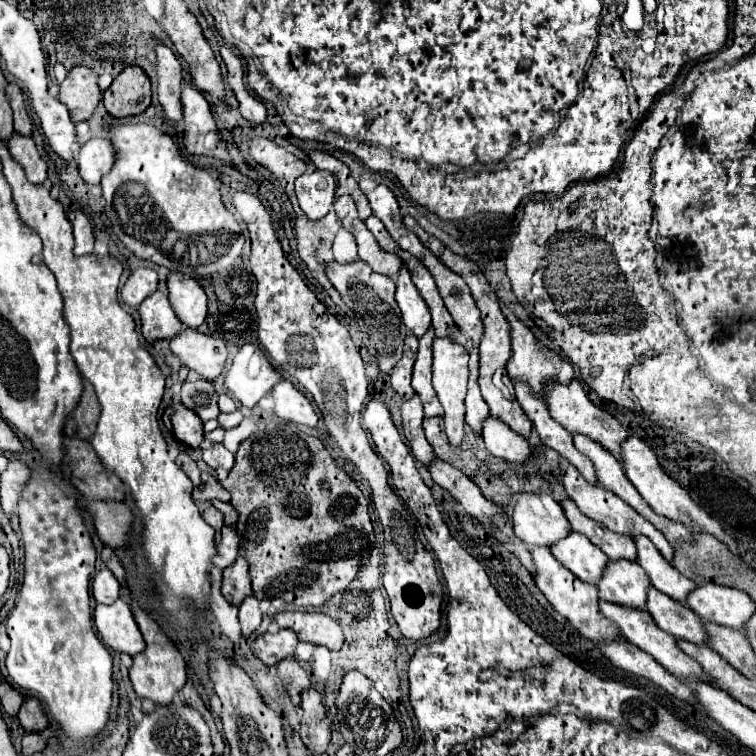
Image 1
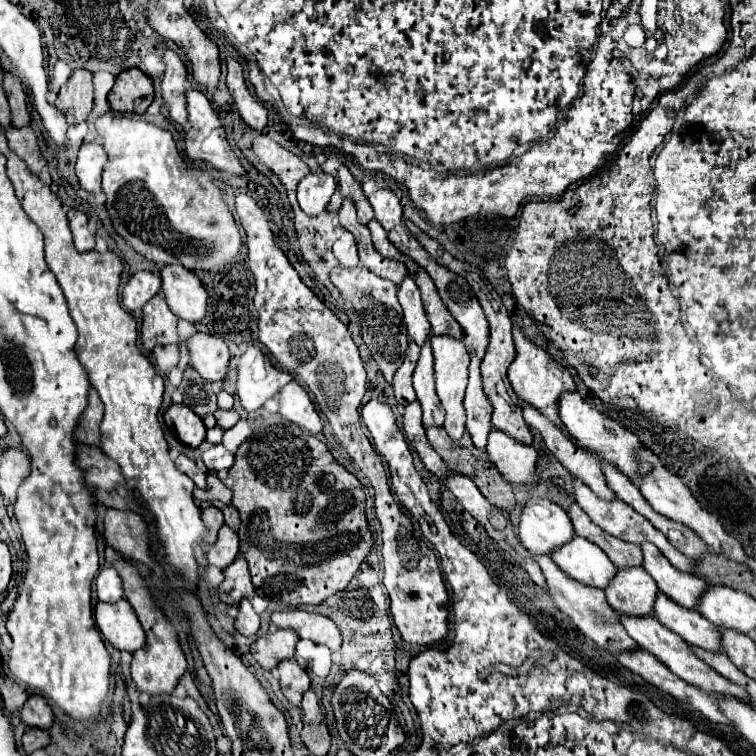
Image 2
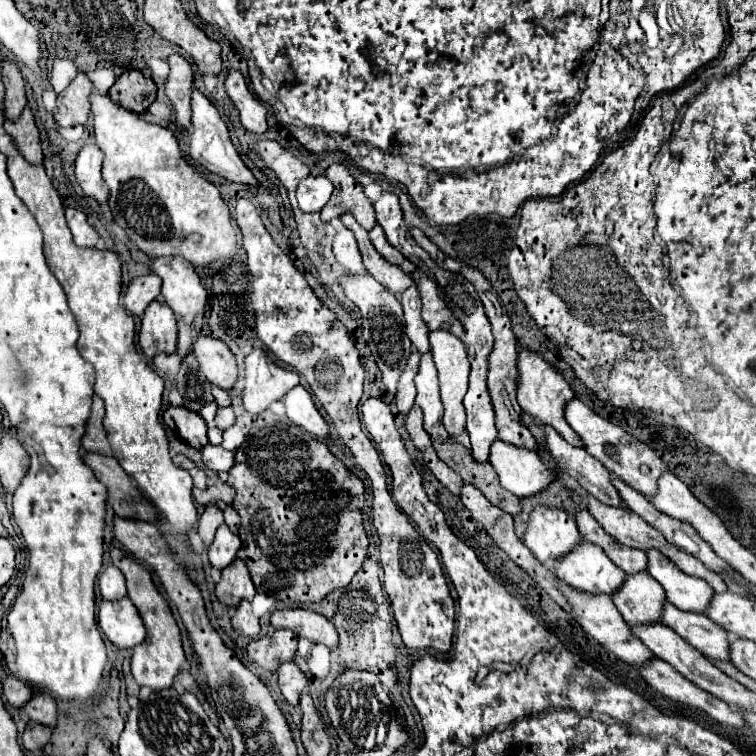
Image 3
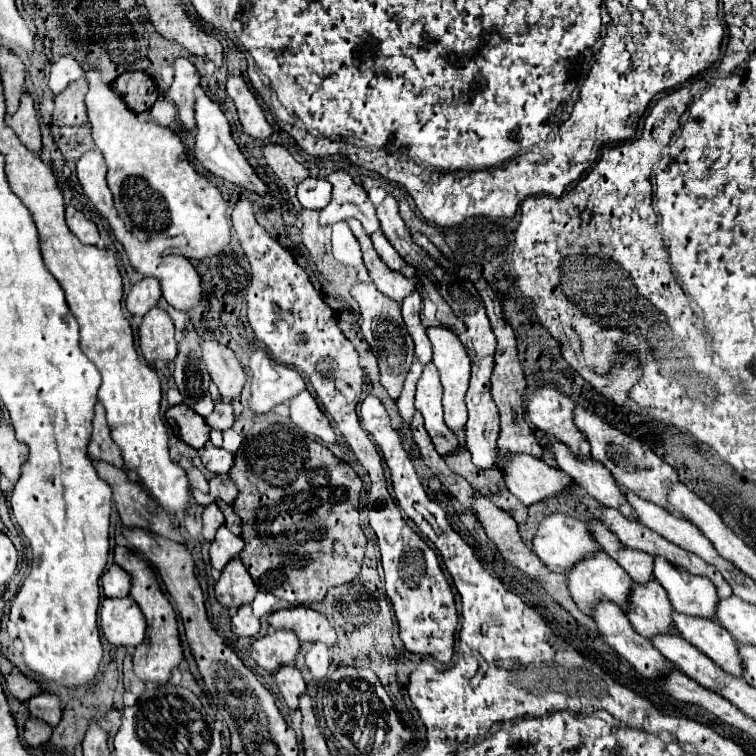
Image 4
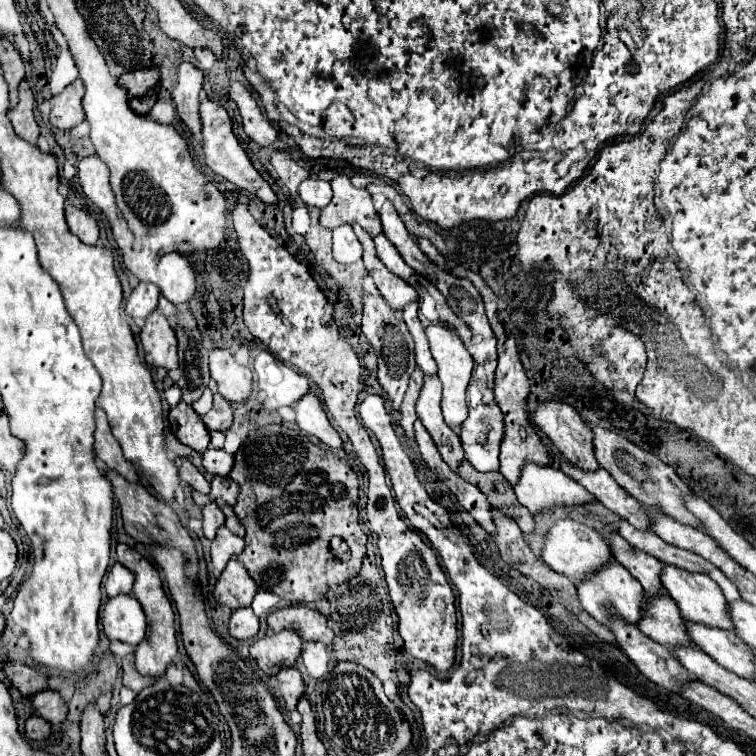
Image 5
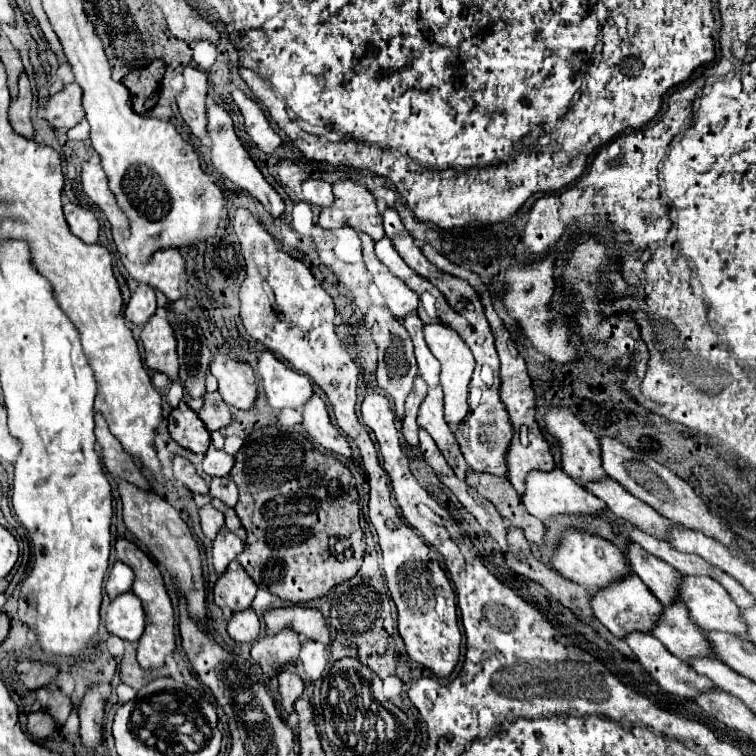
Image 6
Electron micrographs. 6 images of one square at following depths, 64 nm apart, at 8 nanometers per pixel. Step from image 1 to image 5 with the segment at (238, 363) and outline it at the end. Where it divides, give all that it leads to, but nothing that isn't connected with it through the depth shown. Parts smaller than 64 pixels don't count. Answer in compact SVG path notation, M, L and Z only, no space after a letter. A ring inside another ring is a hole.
M266 350L256 356L254 372L258 376L258 388L264 394L264 406L268 410L292 406L310 392L310 384L304 374L288 368Z

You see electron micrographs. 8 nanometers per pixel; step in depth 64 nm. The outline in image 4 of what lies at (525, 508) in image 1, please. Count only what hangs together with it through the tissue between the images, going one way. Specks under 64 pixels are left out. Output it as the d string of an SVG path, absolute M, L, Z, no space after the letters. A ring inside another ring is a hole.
M552 514L540 522L540 528L534 538L534 552L548 568L564 572L564 570L570 570L572 566L576 566L580 560L600 552L600 544L592 538L592 534L584 522L580 522L572 516L566 516L566 514Z

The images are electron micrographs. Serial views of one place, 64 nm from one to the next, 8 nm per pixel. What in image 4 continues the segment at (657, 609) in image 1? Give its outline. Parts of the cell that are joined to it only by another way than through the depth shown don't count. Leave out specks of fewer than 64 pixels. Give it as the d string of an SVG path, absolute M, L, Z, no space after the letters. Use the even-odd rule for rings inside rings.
M674 612L674 626L682 638L686 638L692 646L704 652L710 660L714 660L722 670L742 676L744 670L740 668L740 654L736 652L736 640L732 634L714 620L694 618Z

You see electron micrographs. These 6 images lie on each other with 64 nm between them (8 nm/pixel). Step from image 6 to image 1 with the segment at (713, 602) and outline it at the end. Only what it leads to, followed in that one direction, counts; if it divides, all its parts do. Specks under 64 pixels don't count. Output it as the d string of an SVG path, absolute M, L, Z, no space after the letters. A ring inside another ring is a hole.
M636 536L636 546L638 546L636 562L646 570L654 588L686 604L688 592L692 592L692 588L696 588L698 584L694 584L694 580L688 580L686 576L676 572L676 568L668 564L668 560L654 548L654 544L646 536Z

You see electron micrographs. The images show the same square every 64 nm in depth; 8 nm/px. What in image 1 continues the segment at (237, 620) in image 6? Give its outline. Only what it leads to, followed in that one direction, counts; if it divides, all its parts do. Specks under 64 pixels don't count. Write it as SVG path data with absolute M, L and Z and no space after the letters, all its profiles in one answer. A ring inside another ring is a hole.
M248 596L242 604L240 604L240 626L242 626L242 634L250 636L262 622L262 612L258 608L258 600L254 596Z

